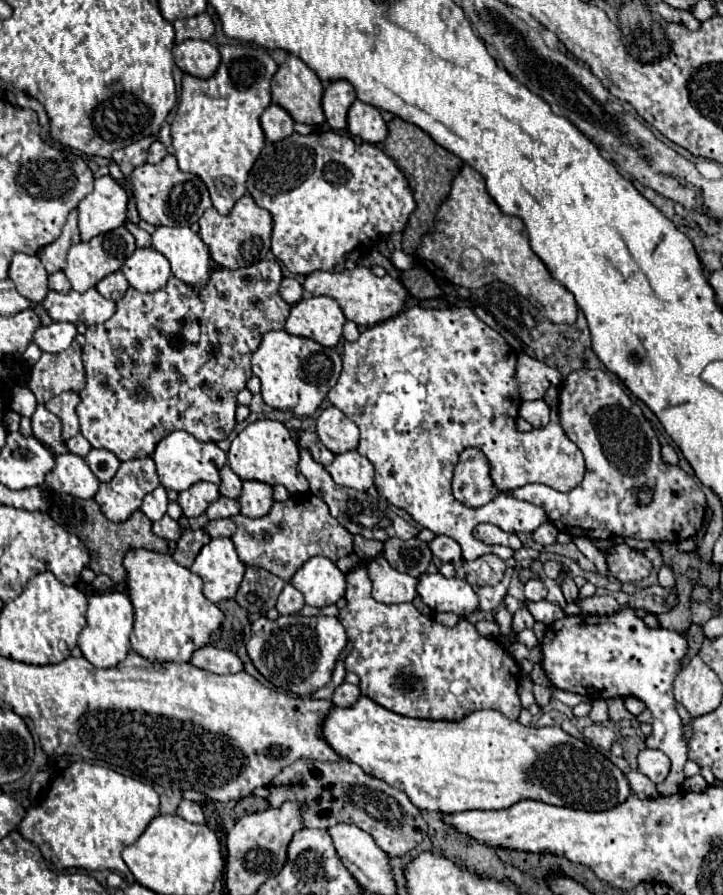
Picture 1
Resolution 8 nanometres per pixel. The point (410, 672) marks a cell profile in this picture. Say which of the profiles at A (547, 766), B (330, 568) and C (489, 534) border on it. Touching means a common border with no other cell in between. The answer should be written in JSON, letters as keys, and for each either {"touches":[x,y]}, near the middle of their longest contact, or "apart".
{"A":{"touches":[436,719]},"B":{"touches":[345,582]},"C":"apart"}

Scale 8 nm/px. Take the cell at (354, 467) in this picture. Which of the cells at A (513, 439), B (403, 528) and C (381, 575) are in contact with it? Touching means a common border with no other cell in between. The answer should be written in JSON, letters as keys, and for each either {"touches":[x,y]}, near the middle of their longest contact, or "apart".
{"A":{"touches":[371,464]},"B":{"touches":[342,484]},"C":"apart"}

